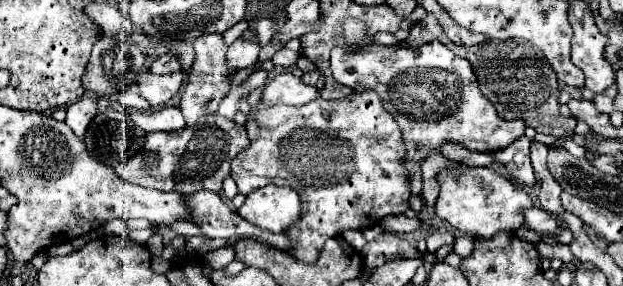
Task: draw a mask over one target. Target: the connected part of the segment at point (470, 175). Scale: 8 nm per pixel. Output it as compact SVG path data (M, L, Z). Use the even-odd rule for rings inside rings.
M460 165L456 169L456 175L444 171L438 177L438 183L440 197L436 201L436 215L448 221L462 235L488 239L500 231L514 231L524 225L524 209L534 207L534 201L528 191L488 167Z

